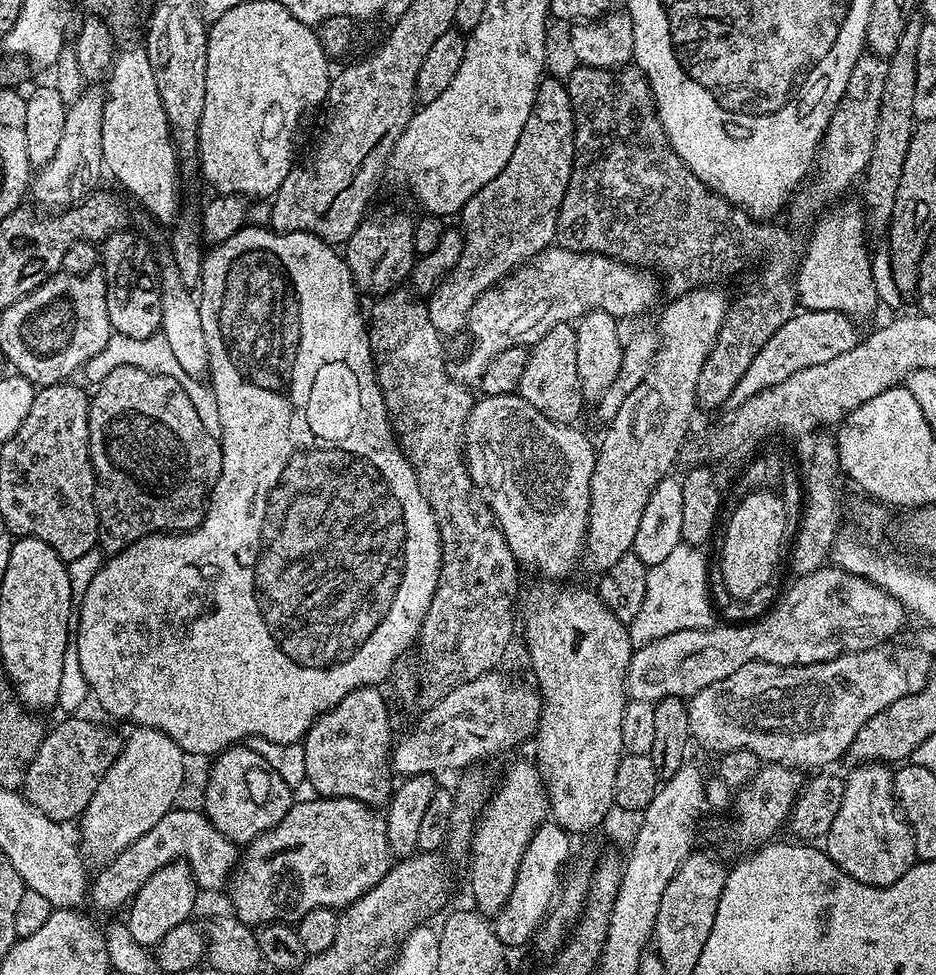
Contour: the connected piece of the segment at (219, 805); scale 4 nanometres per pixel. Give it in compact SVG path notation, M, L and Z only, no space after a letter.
M236 742L224 748L211 761L212 769L204 784L202 811L209 824L229 838L237 838L243 832L251 833L261 827L260 820L268 819L268 822L272 822L278 816L275 806L268 804L272 800L272 791L278 788L278 777L264 761L263 755L248 746L247 743Z

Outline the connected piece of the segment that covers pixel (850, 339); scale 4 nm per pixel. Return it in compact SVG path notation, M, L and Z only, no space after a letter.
M834 308L819 310L800 310L795 316L774 333L774 338L758 350L758 358L750 362L746 374L738 382L735 395L747 398L774 386L778 382L786 382L790 374L798 374L798 370L806 370L808 366L822 366L822 362L830 362L838 354L846 354L855 344L859 344L862 336L856 333L853 317Z

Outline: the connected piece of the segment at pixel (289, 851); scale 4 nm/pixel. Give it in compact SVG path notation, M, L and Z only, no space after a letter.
M350 798L311 799L294 805L285 816L283 813L269 827L273 827L269 832L261 831L256 834L261 836L251 837L252 845L244 852L244 865L232 876L231 911L244 924L263 926L298 922L315 908L343 910L385 879L390 868L388 839L383 823L372 817L373 809Z

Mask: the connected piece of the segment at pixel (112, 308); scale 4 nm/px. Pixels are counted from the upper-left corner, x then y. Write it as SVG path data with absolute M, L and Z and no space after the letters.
M129 230L111 232L99 245L99 267L106 282L106 314L110 314L113 333L138 339L160 332L160 277L152 248Z

